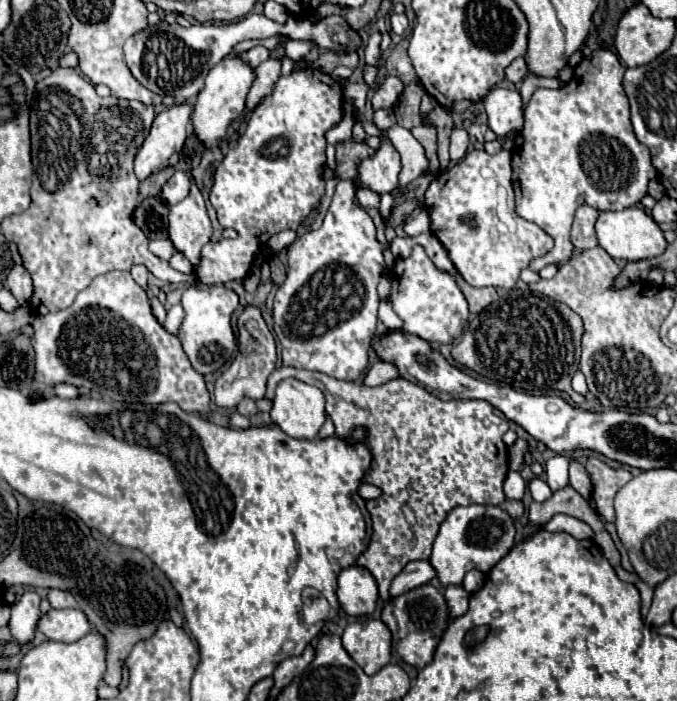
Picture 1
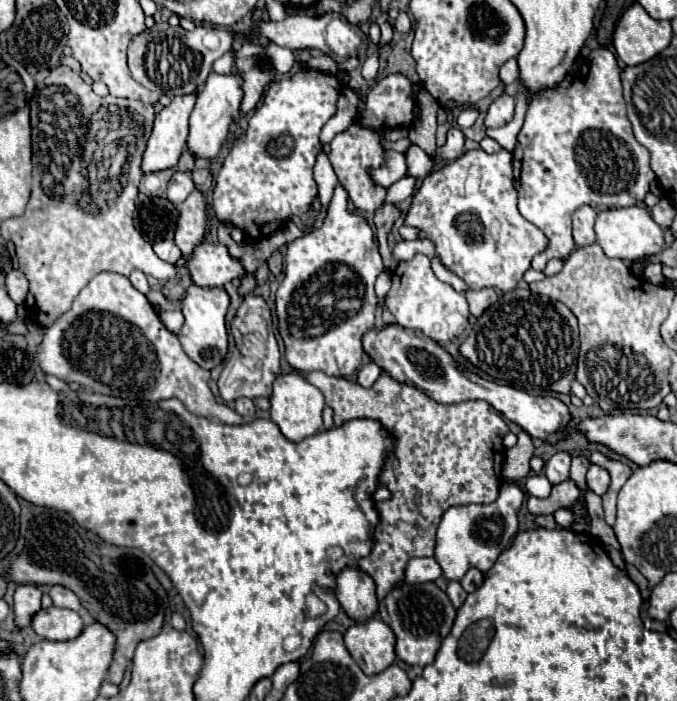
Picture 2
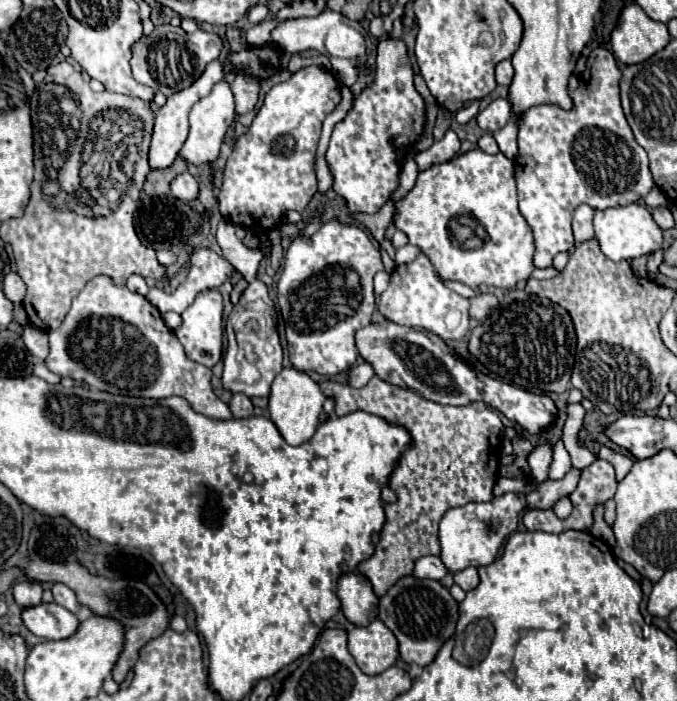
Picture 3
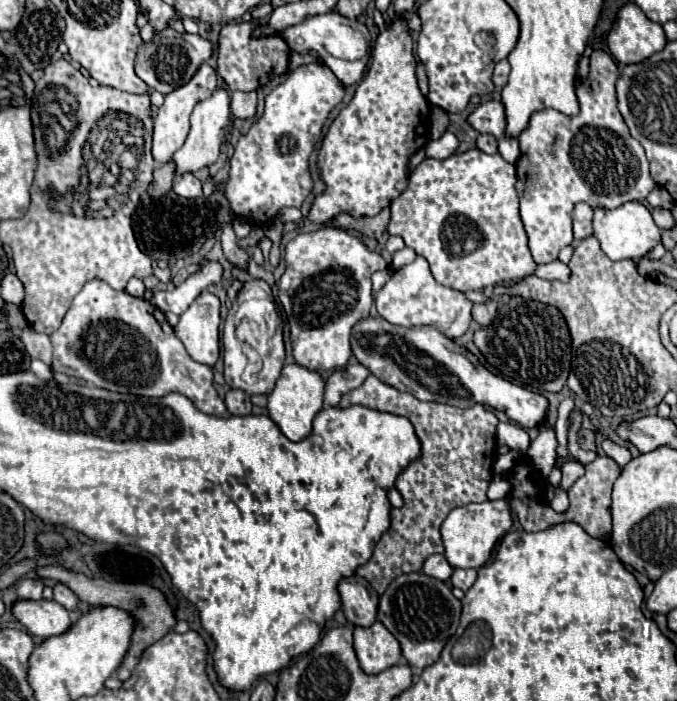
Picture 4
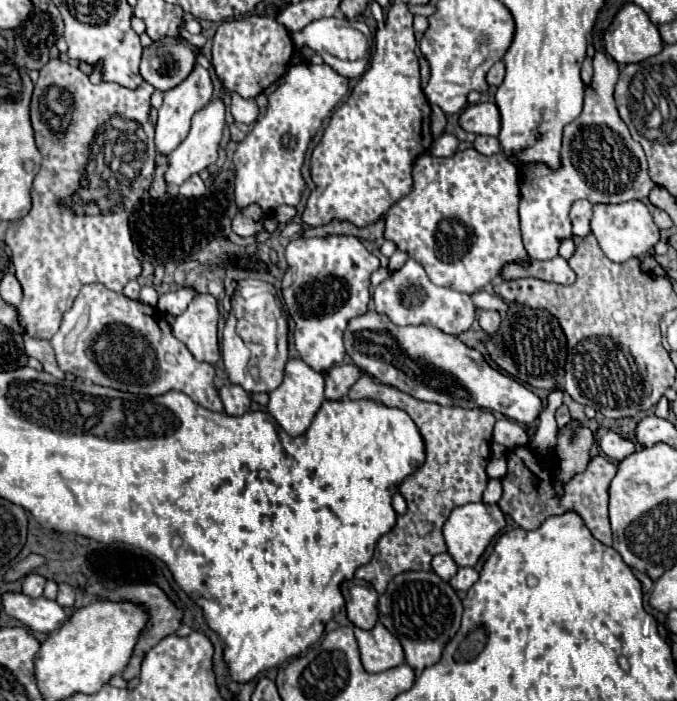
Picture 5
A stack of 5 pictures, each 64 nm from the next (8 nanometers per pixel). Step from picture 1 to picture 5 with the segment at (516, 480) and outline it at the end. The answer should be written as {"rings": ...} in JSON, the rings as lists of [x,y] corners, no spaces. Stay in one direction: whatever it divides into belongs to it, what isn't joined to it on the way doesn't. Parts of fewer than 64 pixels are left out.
{"rings":[[[482,502],[476,504],[466,504],[466,506],[458,506],[452,510],[450,518],[444,524],[444,540],[448,546],[448,552],[452,554],[452,558],[456,560],[458,566],[474,566],[478,562],[478,558],[484,554],[486,546],[490,544],[490,540],[506,526],[504,514],[500,512],[500,508],[496,504],[488,506]]]}

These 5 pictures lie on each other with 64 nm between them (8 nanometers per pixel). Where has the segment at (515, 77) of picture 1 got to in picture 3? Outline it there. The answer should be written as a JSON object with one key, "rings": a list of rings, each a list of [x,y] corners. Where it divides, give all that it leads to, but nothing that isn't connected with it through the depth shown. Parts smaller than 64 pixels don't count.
{"rings":[[[502,60],[502,62],[496,66],[496,82],[508,86],[510,80],[512,80],[512,64],[510,64],[510,60]]]}

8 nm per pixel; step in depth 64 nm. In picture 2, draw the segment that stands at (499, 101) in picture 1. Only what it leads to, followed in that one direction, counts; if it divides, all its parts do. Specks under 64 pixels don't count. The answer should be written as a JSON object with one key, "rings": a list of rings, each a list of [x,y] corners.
{"rings":[[[498,96],[496,100],[492,100],[492,104],[486,110],[484,116],[484,126],[486,128],[500,128],[506,122],[510,122],[514,116],[514,98],[512,96]]]}

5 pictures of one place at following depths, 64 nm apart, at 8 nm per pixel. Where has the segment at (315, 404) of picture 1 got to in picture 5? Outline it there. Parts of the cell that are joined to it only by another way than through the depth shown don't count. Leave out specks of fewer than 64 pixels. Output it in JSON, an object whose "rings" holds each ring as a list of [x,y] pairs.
{"rings":[[[292,358],[286,364],[284,372],[284,382],[270,392],[270,402],[268,402],[268,412],[276,418],[276,422],[290,434],[290,436],[300,436],[308,430],[312,418],[316,416],[318,408],[324,402],[324,376],[316,370],[312,370],[302,358]]]}

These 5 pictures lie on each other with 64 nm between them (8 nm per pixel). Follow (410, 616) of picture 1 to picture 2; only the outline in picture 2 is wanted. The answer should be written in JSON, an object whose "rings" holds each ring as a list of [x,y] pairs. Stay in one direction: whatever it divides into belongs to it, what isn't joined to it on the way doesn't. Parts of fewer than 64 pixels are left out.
{"rings":[[[402,582],[380,602],[378,614],[396,636],[396,656],[406,664],[418,666],[428,666],[434,662],[442,640],[450,634],[452,624],[456,620],[454,604],[450,602],[448,594],[440,590],[434,582],[422,584]]]}

